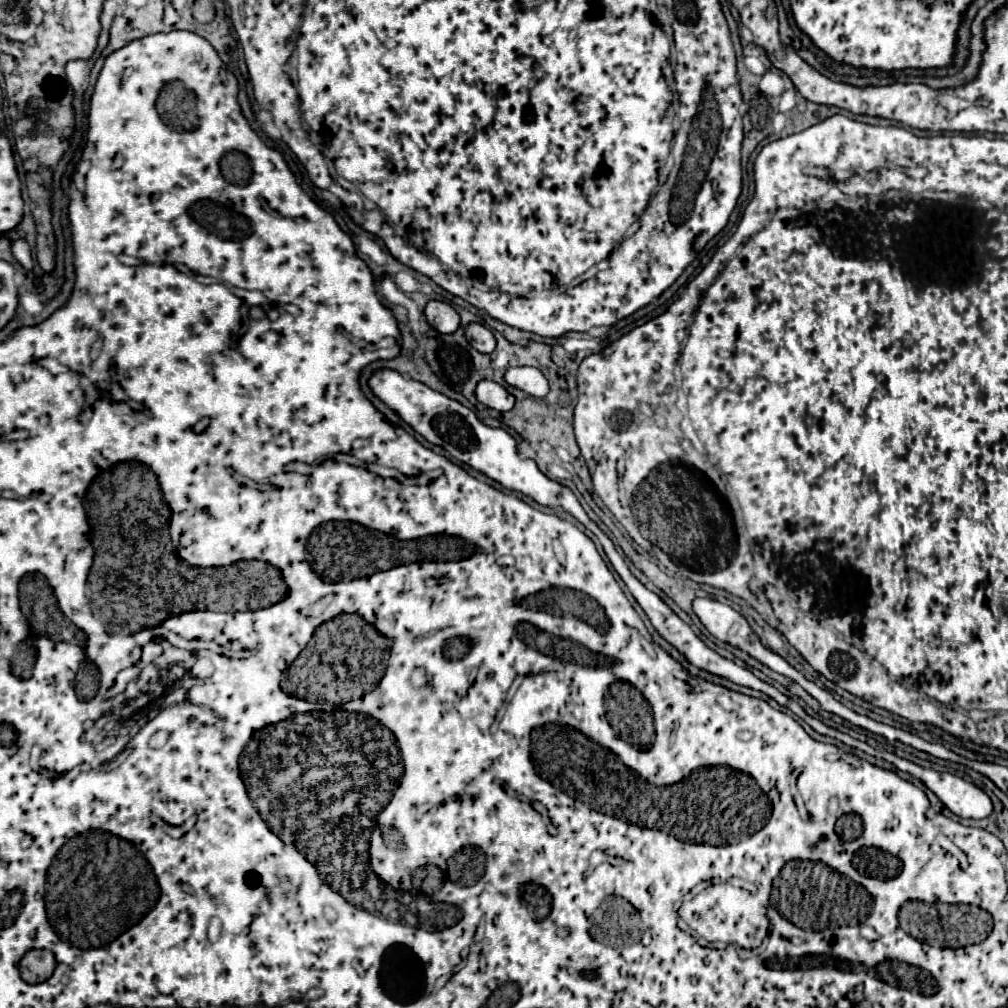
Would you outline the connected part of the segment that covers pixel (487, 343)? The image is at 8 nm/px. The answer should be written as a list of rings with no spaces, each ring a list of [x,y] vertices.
[[[473,322],[473,324],[465,326],[465,336],[467,336],[469,344],[471,344],[475,350],[483,352],[483,354],[489,354],[489,352],[495,350],[495,338],[493,338],[491,330],[485,328],[483,324],[475,324],[475,322]]]

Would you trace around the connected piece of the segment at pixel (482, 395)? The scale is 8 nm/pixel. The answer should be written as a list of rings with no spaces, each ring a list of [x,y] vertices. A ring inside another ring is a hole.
[[[481,380],[475,388],[475,398],[487,406],[487,408],[493,408],[493,410],[499,410],[499,412],[505,412],[505,410],[511,410],[513,404],[515,404],[515,398],[499,384],[491,382],[491,380]]]

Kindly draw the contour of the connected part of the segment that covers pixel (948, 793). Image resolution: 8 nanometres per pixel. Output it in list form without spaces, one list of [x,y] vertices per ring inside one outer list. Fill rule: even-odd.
[[[803,710],[803,720],[815,730],[815,732],[819,732],[819,734],[825,734],[825,736],[831,736],[831,738],[837,738],[837,740],[841,740],[843,744],[847,744],[847,746],[853,746],[853,748],[857,748],[857,750],[863,750],[863,752],[867,752],[867,754],[871,754],[871,756],[875,756],[875,758],[881,758],[881,760],[885,760],[885,762],[891,762],[895,768],[899,768],[901,772],[907,772],[907,774],[911,774],[913,778],[917,778],[917,780],[921,780],[931,792],[935,792],[935,796],[953,812],[953,814],[957,814],[957,816],[961,816],[961,818],[987,818],[989,814],[991,814],[991,810],[993,810],[993,806],[991,806],[991,800],[989,800],[989,796],[981,790],[981,788],[977,788],[975,784],[969,784],[969,782],[965,782],[963,778],[957,778],[957,776],[953,776],[953,774],[939,774],[939,772],[935,772],[935,770],[927,770],[927,768],[921,768],[921,766],[917,766],[917,764],[913,764],[913,762],[909,760],[903,760],[903,758],[899,758],[899,756],[895,756],[895,754],[891,754],[891,752],[879,752],[879,750],[875,750],[875,748],[871,748],[871,746],[867,746],[865,742],[859,742],[859,740],[855,740],[855,738],[851,738],[851,736],[847,736],[847,734],[843,734],[843,732],[839,732],[839,730],[835,730],[835,728],[829,728],[829,726],[825,726],[821,720],[817,720],[817,718],[811,718],[809,714],[805,714],[805,710]]]

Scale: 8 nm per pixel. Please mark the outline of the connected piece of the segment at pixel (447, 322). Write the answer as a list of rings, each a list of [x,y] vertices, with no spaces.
[[[429,300],[425,306],[425,316],[431,328],[443,334],[451,334],[459,328],[459,314],[445,302]]]

